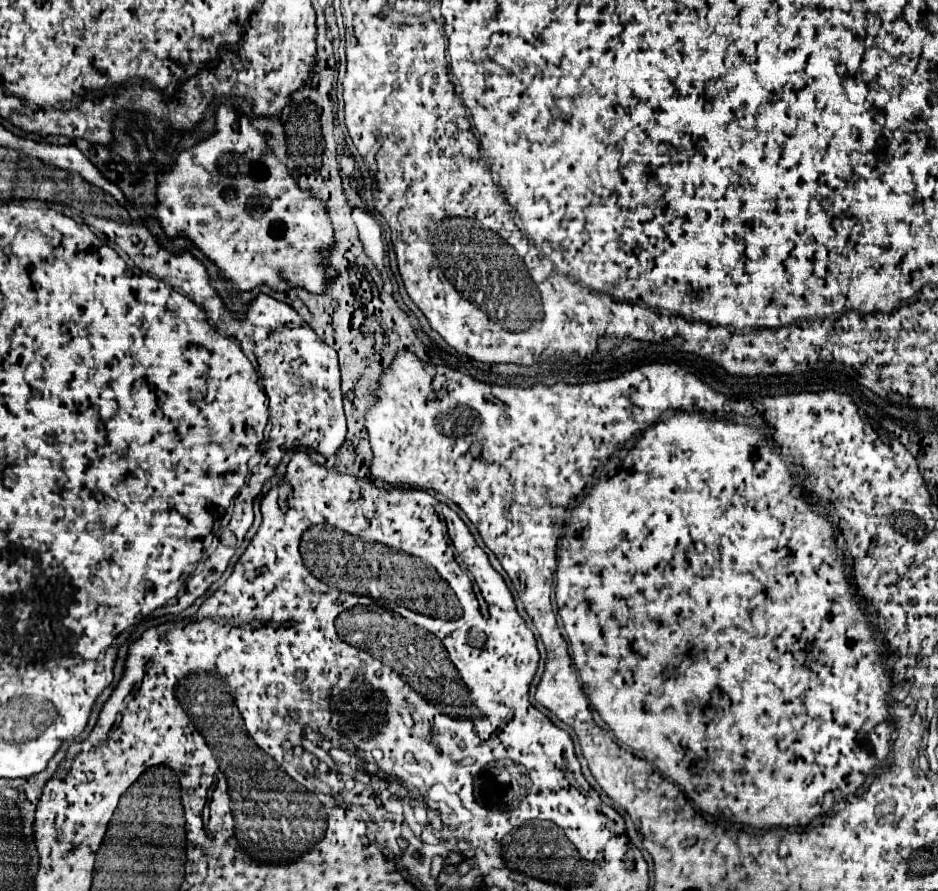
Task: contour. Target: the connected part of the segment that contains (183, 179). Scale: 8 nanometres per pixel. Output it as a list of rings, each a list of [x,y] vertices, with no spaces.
[[[224,105],[218,107],[214,135],[180,153],[176,165],[158,175],[156,217],[170,237],[184,235],[208,255],[238,291],[250,291],[256,285],[266,283],[274,291],[286,291],[292,285],[300,285],[310,293],[320,293],[326,279],[336,275],[328,269],[326,261],[326,251],[332,247],[334,237],[324,203],[296,185],[284,163],[266,147],[264,135],[258,133],[246,117]]]

